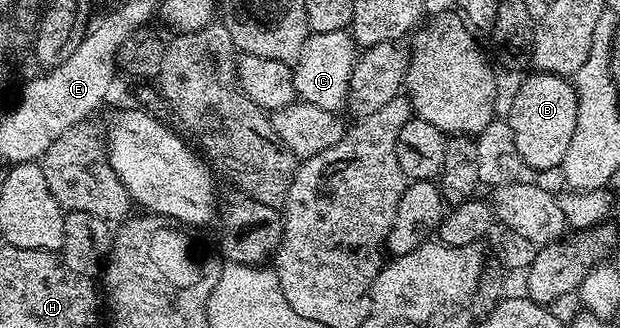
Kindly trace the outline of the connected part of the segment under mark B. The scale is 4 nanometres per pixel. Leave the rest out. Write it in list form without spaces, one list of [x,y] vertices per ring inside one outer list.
[[[531,73],[529,79],[513,94],[513,103],[509,106],[507,121],[511,132],[515,132],[515,148],[519,148],[519,156],[526,167],[533,170],[554,170],[561,165],[567,156],[567,147],[571,144],[571,136],[575,136],[575,116],[577,115],[577,87],[568,77]]]

